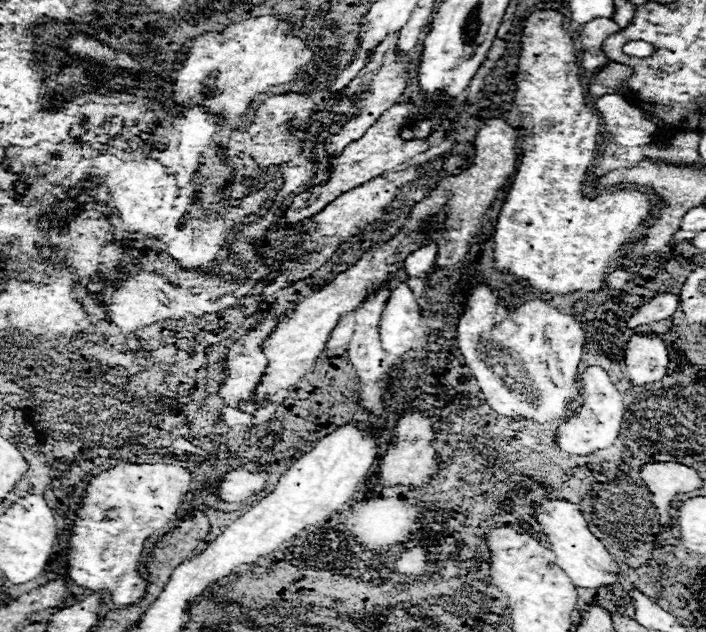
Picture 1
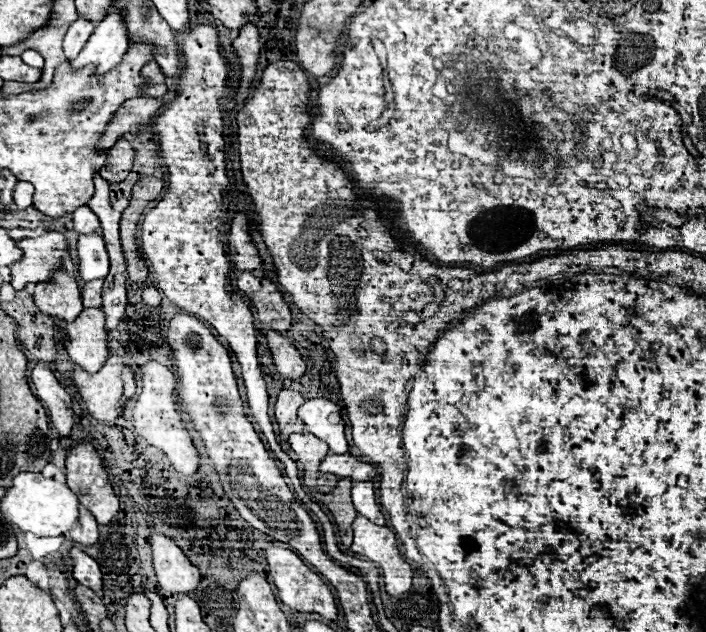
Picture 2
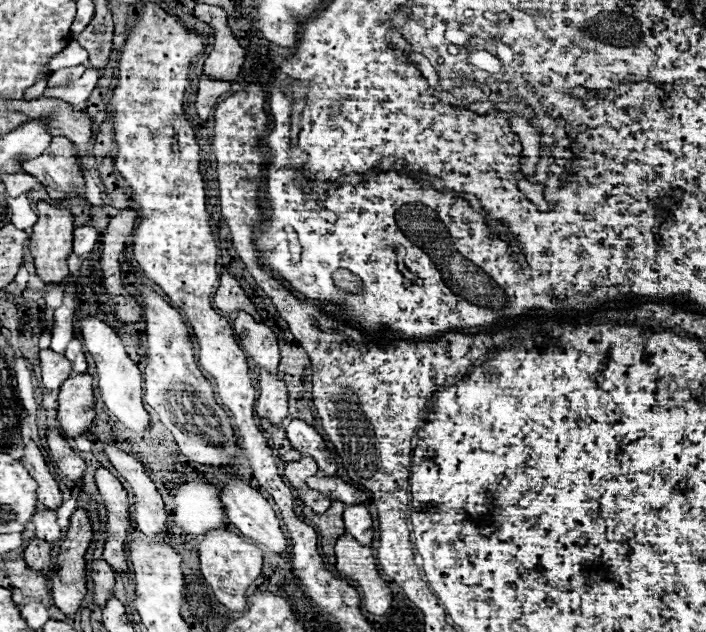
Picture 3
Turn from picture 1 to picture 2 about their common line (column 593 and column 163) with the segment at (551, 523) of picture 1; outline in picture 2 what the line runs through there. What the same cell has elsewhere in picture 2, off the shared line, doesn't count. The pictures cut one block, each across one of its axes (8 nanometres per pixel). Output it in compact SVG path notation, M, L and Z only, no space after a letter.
M152 534L150 540L158 584L172 594L194 590L200 582L200 572L174 544L174 540L164 534Z

